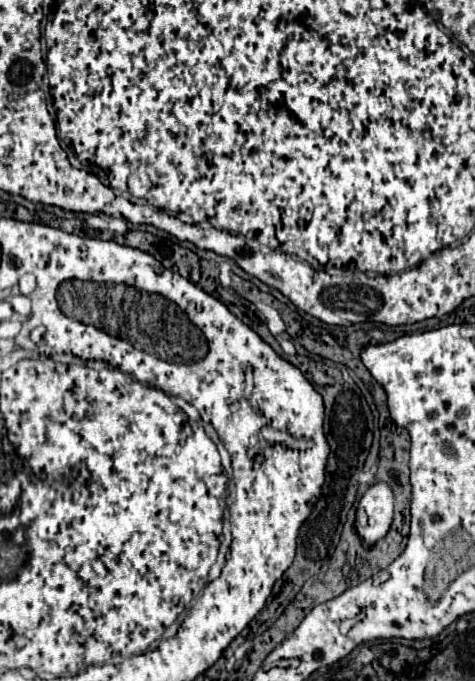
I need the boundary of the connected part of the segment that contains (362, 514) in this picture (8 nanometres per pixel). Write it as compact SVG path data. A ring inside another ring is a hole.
M386 482L370 486L360 498L356 512L356 530L366 544L386 536L394 514L394 494Z

